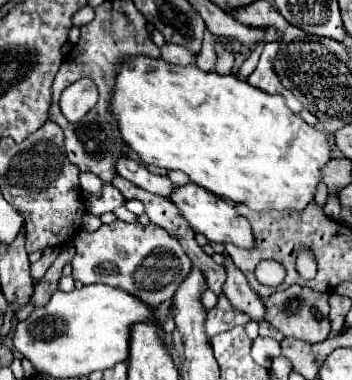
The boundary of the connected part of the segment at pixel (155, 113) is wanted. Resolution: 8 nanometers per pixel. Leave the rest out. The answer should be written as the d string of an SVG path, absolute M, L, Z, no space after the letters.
M150 57L126 59L116 77L112 113L118 121L124 141L136 155L142 157L146 165L150 163L156 167L182 171L190 177L192 183L176 187L170 195L170 201L178 205L192 229L206 235L210 241L224 245L232 243L242 249L254 249L254 233L248 219L242 217L226 199L244 203L252 211L302 211L314 201L316 187L322 181L320 169L332 159L328 137L292 113L282 97L262 93L250 83L236 79L236 75L218 75L216 71L206 73L196 65L182 67Z

